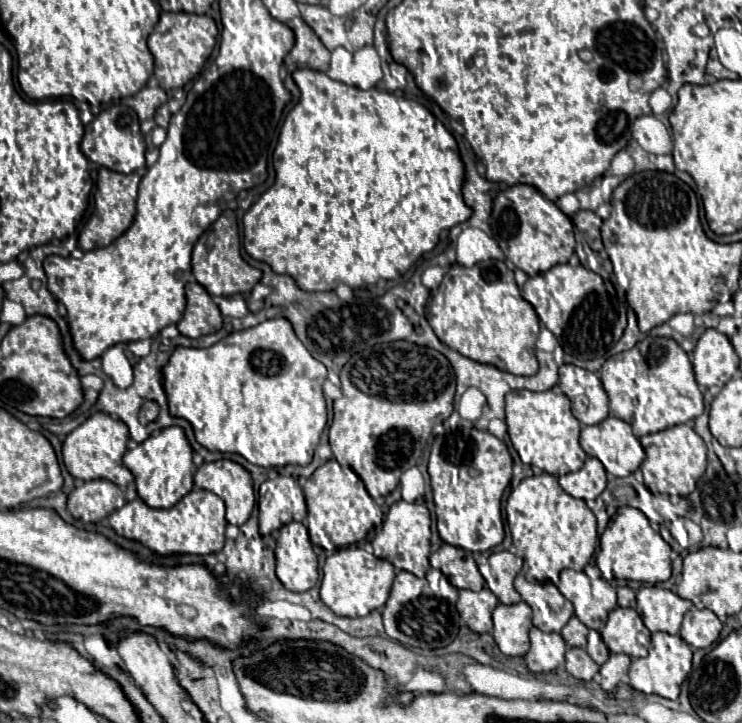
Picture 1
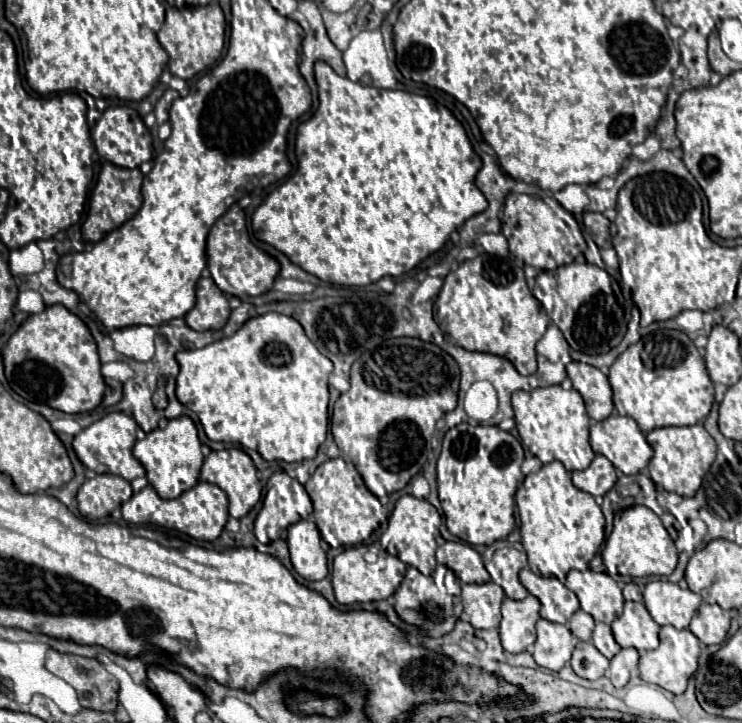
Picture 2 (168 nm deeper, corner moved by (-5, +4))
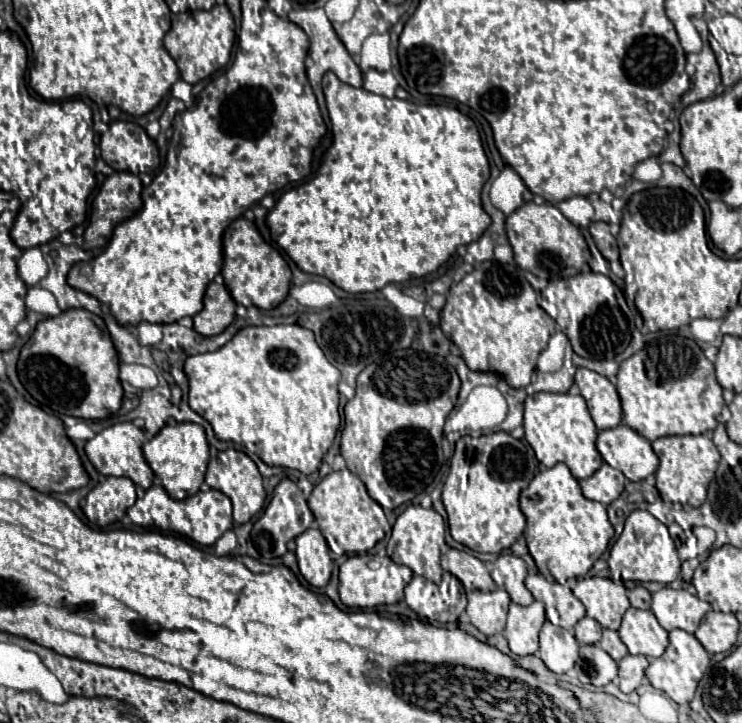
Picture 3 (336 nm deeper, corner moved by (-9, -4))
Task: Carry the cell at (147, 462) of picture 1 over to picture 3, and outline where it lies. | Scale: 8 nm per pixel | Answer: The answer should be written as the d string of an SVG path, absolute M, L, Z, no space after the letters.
M180 422L174 426L166 424L152 440L144 444L142 450L148 466L162 480L162 486L174 500L182 500L200 490L206 476L208 460L210 460L206 434L200 424L194 424L194 422Z

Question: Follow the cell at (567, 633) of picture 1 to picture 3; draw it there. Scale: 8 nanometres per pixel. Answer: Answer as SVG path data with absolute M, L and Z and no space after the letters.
M584 616L584 618L576 624L576 628L574 628L574 636L576 636L576 640L578 640L580 644L600 644L602 626L600 626L596 620Z

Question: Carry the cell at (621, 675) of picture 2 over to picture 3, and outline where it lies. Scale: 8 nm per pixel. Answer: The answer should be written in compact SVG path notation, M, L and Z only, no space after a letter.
M628 654L626 658L622 658L618 662L618 668L620 668L620 672L618 672L618 676L620 676L620 690L626 692L626 694L634 692L642 684L642 680L644 680L646 666L648 666L648 660L642 658L642 656Z

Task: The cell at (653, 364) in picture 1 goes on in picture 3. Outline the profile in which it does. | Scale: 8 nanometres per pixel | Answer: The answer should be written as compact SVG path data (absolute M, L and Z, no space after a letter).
M678 334L648 342L640 352L624 360L616 388L622 400L624 422L650 442L670 434L712 432L724 408L722 386L716 382L714 364L708 362L694 340Z

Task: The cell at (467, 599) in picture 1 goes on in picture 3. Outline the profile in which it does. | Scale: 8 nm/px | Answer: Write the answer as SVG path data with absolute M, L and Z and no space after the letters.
M498 588L494 592L474 590L468 594L466 614L470 622L486 636L498 634L506 628L506 612L510 606L510 596L506 590Z

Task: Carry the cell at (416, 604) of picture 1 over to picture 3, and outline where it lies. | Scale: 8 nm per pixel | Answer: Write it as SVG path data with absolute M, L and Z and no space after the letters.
M448 572L443 574L439 585L422 576L414 576L404 592L406 604L432 624L457 622L467 606L462 583Z

